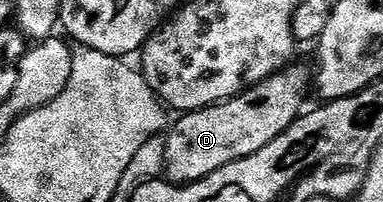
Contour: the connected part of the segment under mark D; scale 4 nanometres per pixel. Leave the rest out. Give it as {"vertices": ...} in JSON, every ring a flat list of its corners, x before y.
{"vertices":[[293,62,254,87,239,92,234,98,183,113,180,121,166,132,163,175,171,183,181,186,197,184,202,178,214,174,214,170,230,166,230,162,258,154,262,146,270,146,270,142,274,142,274,138,278,138,278,134,287,130,305,111,304,99,313,84,314,76,309,65,307,68,304,64]]}

